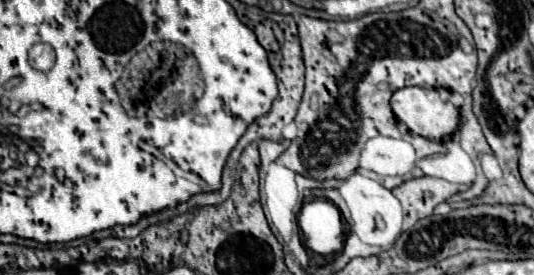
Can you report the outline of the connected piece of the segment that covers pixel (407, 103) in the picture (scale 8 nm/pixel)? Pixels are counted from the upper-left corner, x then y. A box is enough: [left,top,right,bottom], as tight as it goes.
[391,86,459,140]

